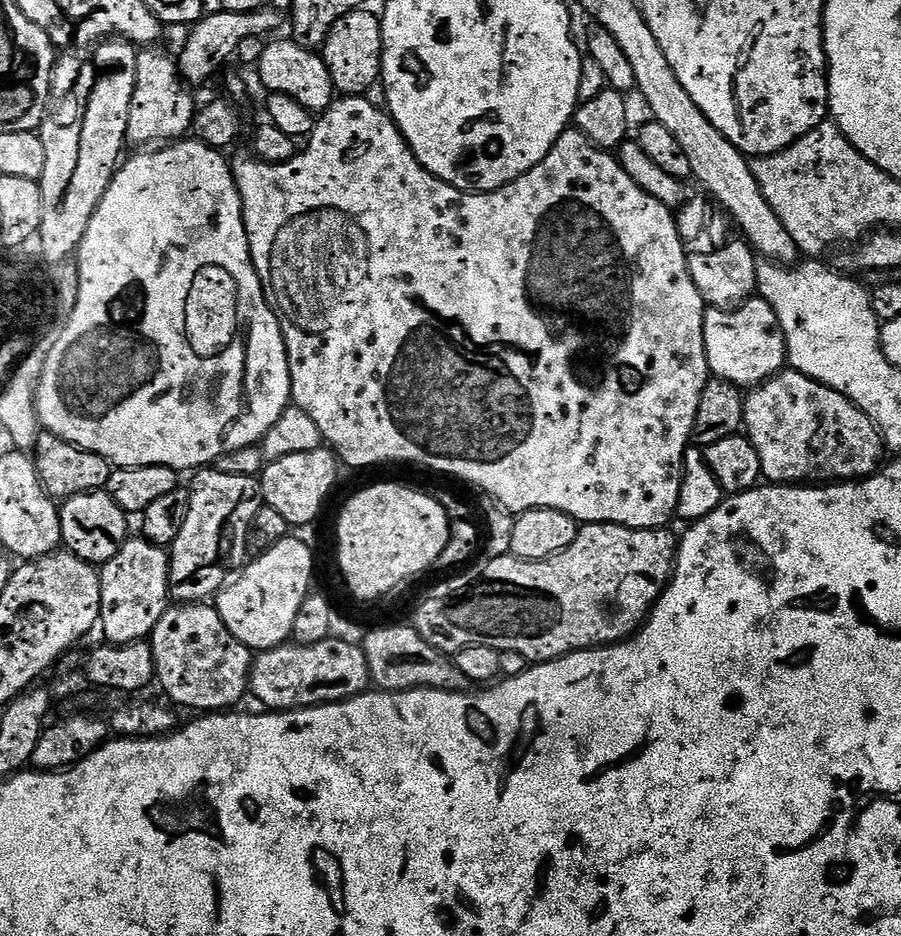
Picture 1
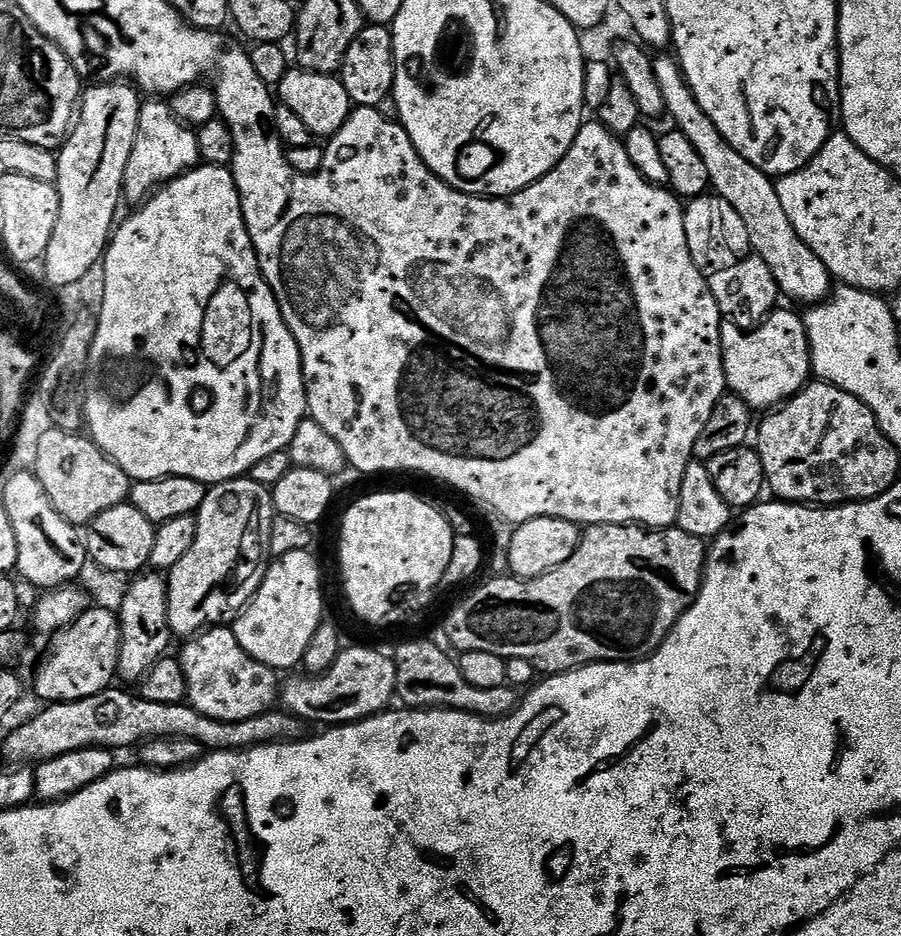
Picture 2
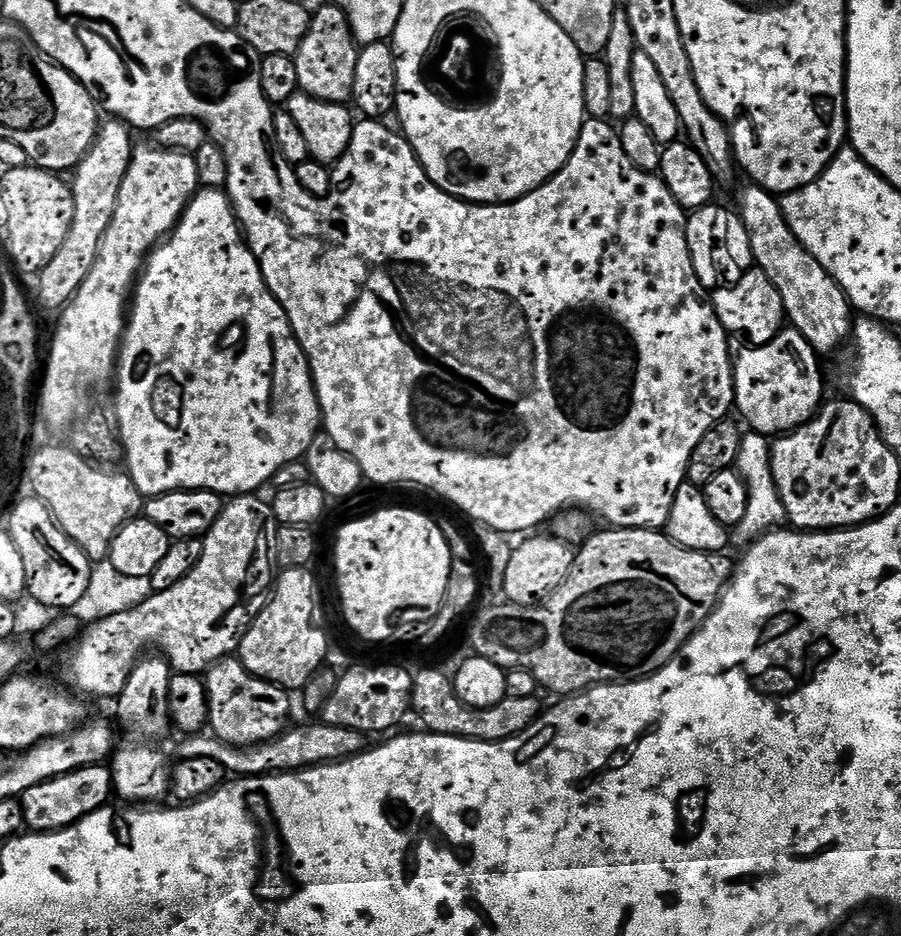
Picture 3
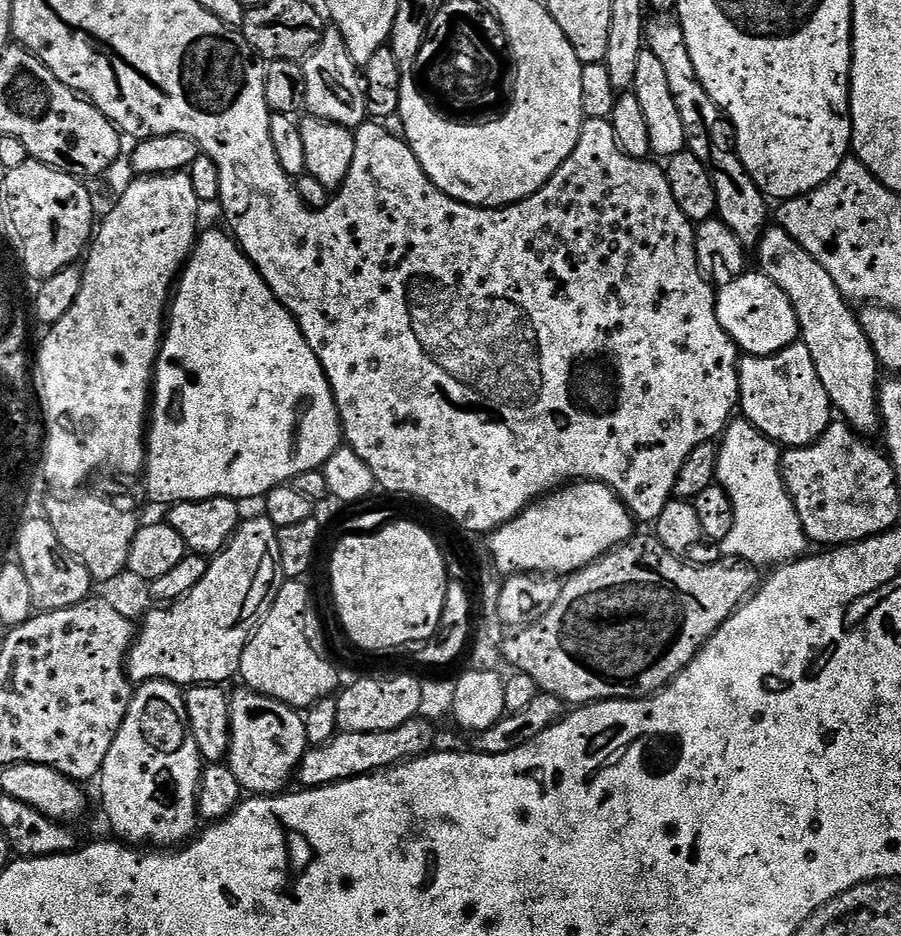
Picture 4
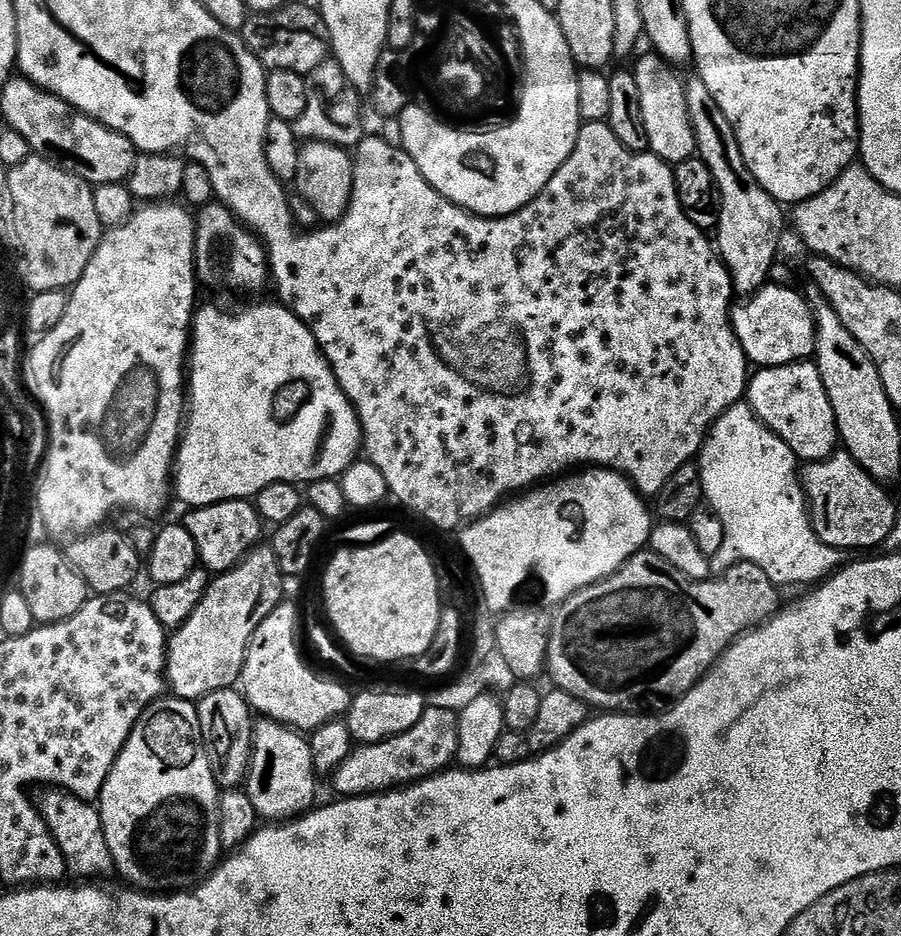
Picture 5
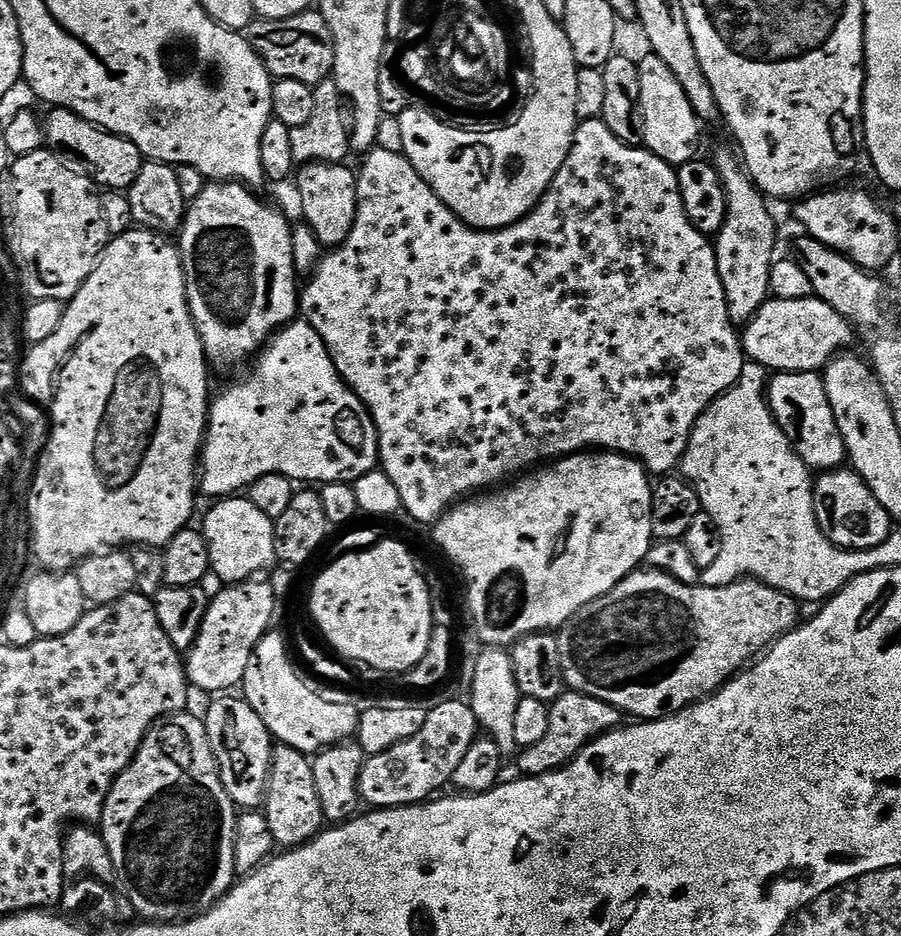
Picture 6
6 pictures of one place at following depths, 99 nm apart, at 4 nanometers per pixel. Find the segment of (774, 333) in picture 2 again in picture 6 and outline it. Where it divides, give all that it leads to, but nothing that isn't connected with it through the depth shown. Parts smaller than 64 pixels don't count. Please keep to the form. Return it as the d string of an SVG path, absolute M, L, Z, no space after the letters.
M782 372L773 375L766 388L766 399L776 424L786 434L805 466L810 470L836 470L843 465L840 463L845 463L844 439L838 430L830 398L826 398L824 378L820 372Z

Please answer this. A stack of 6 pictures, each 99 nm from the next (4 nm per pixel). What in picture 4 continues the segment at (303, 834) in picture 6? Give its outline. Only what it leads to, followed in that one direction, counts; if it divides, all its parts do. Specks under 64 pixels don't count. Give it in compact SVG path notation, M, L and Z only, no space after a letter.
M239 691L231 693L228 705L230 710L230 742L226 757L228 768L234 774L234 778L238 778L245 793L258 796L283 793L293 783L296 768L310 747L306 738L306 722L303 715L289 704L278 702L261 692Z

